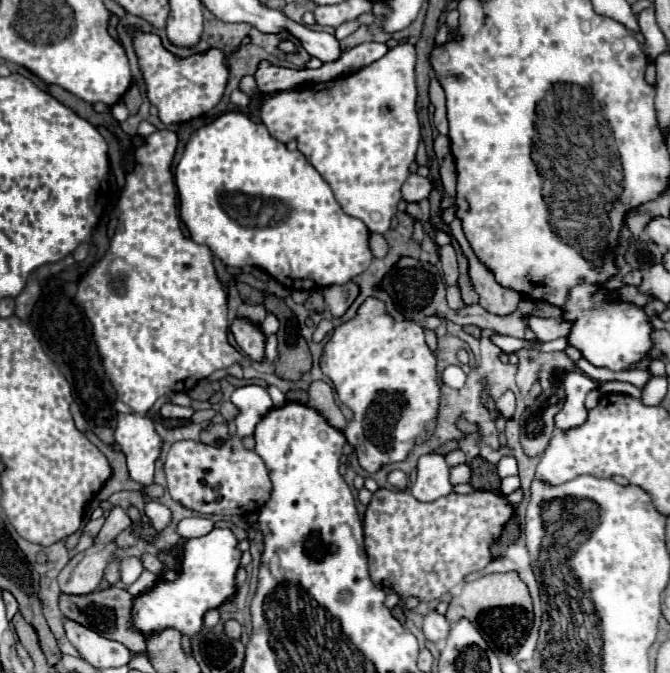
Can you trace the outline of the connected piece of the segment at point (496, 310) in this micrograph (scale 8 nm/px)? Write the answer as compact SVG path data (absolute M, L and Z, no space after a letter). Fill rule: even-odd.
M451 226L451 234L459 240L465 256L469 258L469 266L471 266L469 274L471 274L475 292L479 294L479 304L487 312L497 316L513 314L517 310L517 304L521 302L521 294L517 290L503 288L499 286L499 282L495 282L495 276L491 274L491 270L487 270L487 266L483 266L483 262L475 258L475 252L471 250L471 244L467 242L461 226Z

